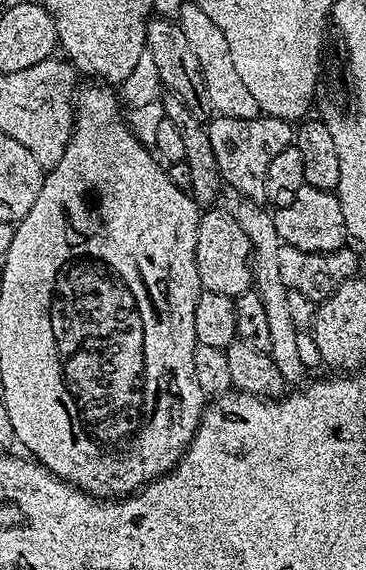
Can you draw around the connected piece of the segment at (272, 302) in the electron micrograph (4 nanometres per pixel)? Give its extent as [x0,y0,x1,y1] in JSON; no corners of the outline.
[232,200,307,384]

